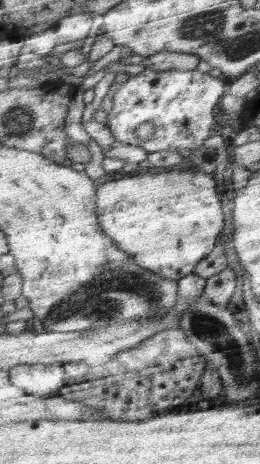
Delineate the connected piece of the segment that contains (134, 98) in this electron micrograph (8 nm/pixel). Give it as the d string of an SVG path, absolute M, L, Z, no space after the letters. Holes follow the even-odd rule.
M146 68L139 75L131 76L116 92L109 127L118 141L144 147L150 153L185 148L199 153L217 123L213 99L219 101L225 95L225 85L221 83L221 79L213 79L209 72L201 73L199 69L164 72ZM151 122L155 125L154 137L143 140L137 136L137 127Z

